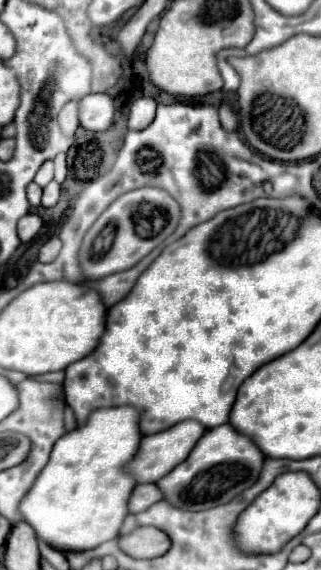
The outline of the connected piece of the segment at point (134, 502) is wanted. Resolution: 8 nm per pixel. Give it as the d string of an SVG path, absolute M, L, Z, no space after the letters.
M137 484L135 490L131 492L131 498L127 500L129 514L139 514L159 500L161 500L161 492L155 484Z

